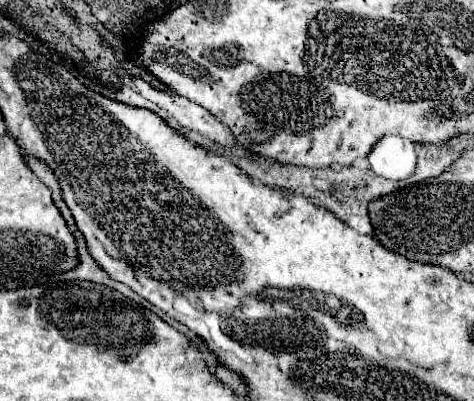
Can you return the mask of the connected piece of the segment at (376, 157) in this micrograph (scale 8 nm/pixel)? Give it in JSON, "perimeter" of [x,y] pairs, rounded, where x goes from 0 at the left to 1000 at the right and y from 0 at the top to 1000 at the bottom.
{"perimeter":[[[812,339],[795,354],[795,364],[774,389],[783,424],[821,449],[859,449],[871,439],[880,414],[876,364],[871,354],[846,339]]]}

